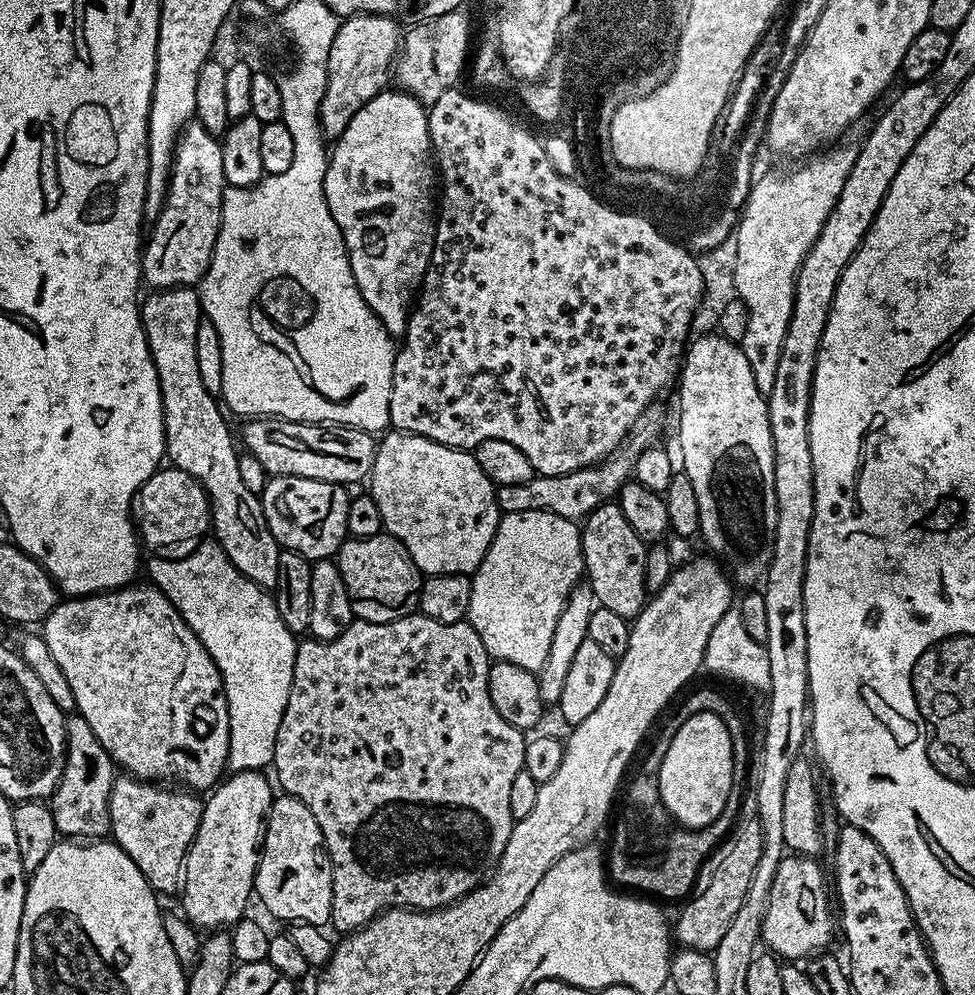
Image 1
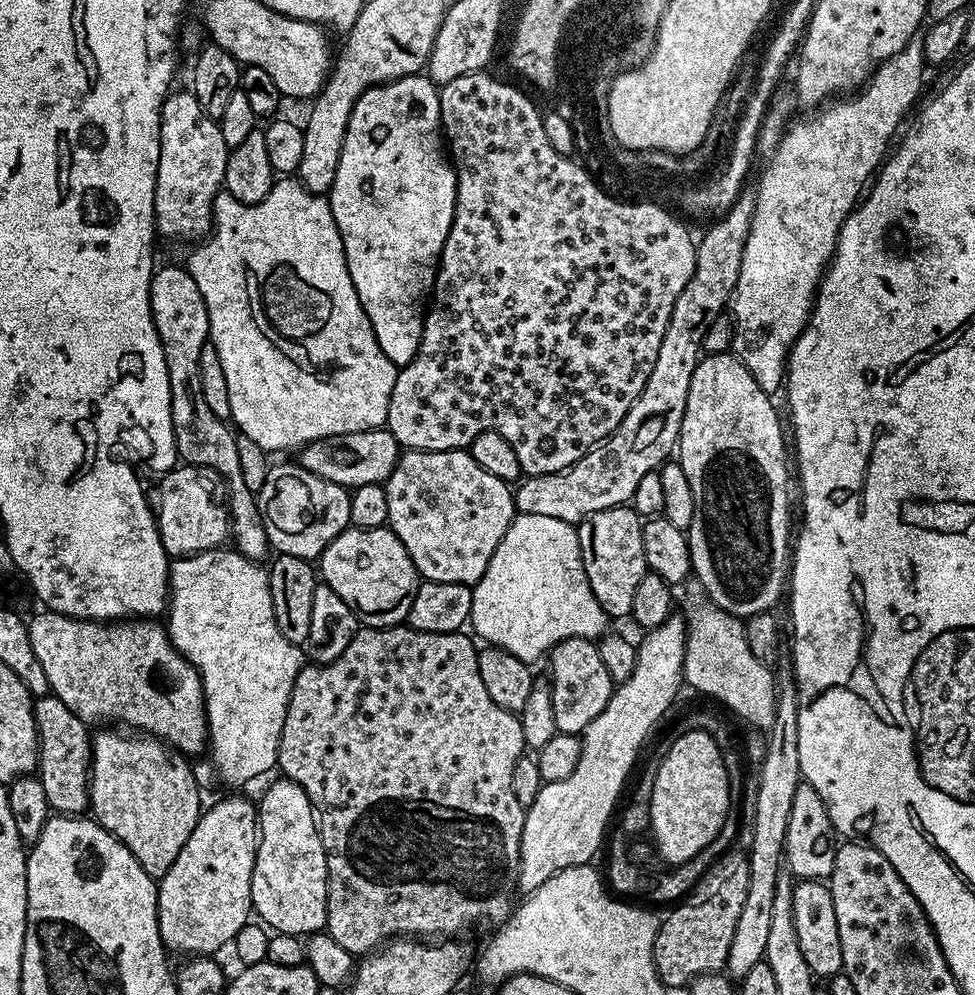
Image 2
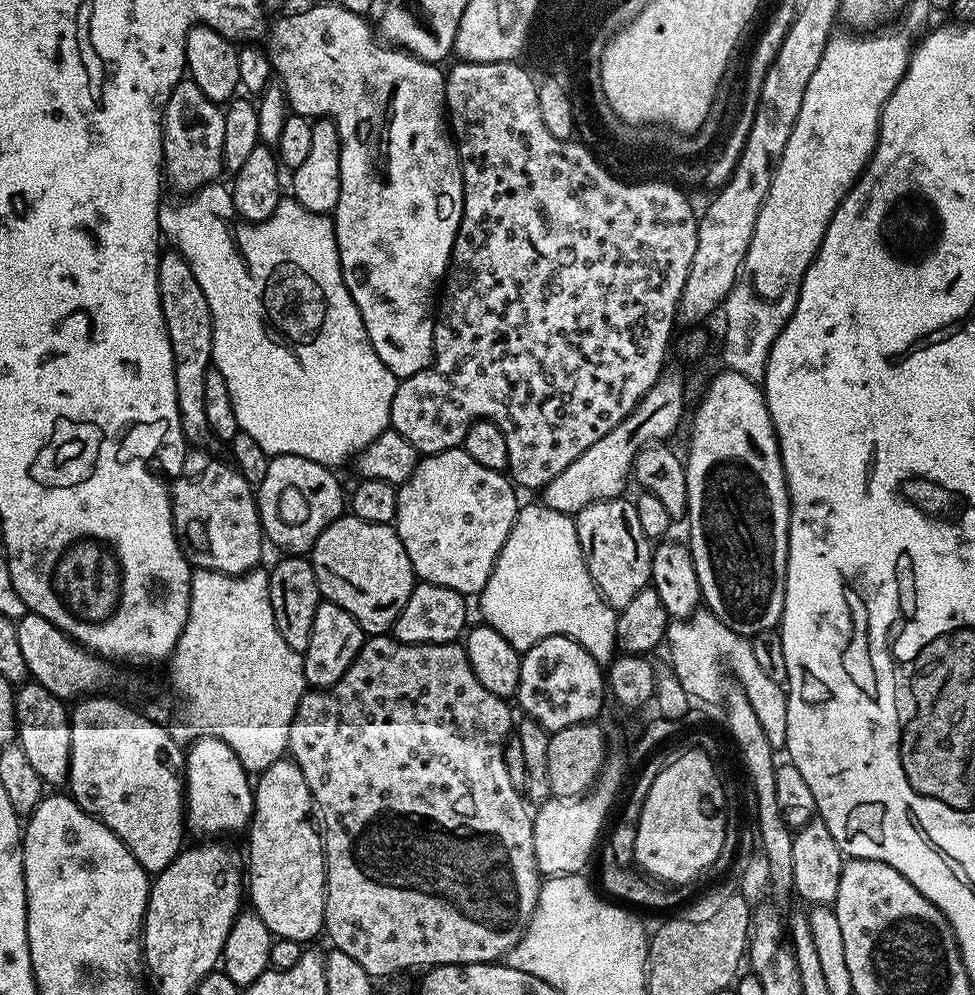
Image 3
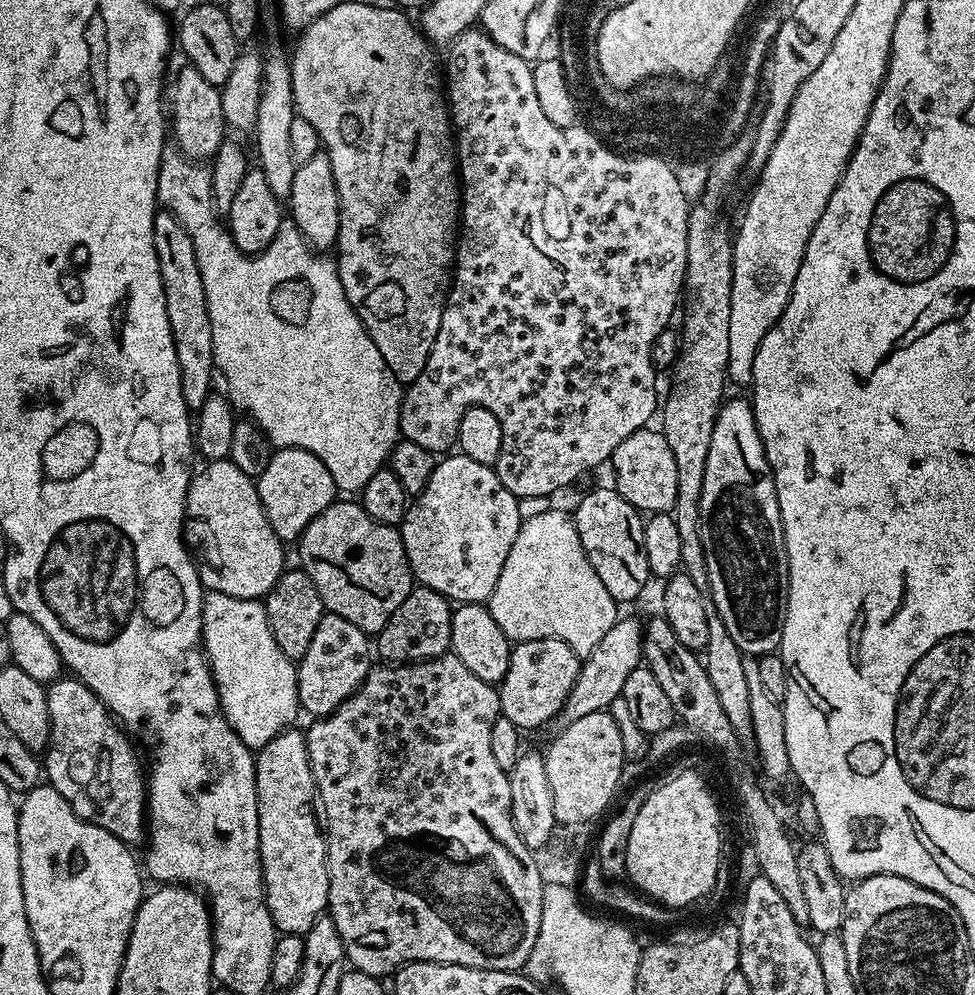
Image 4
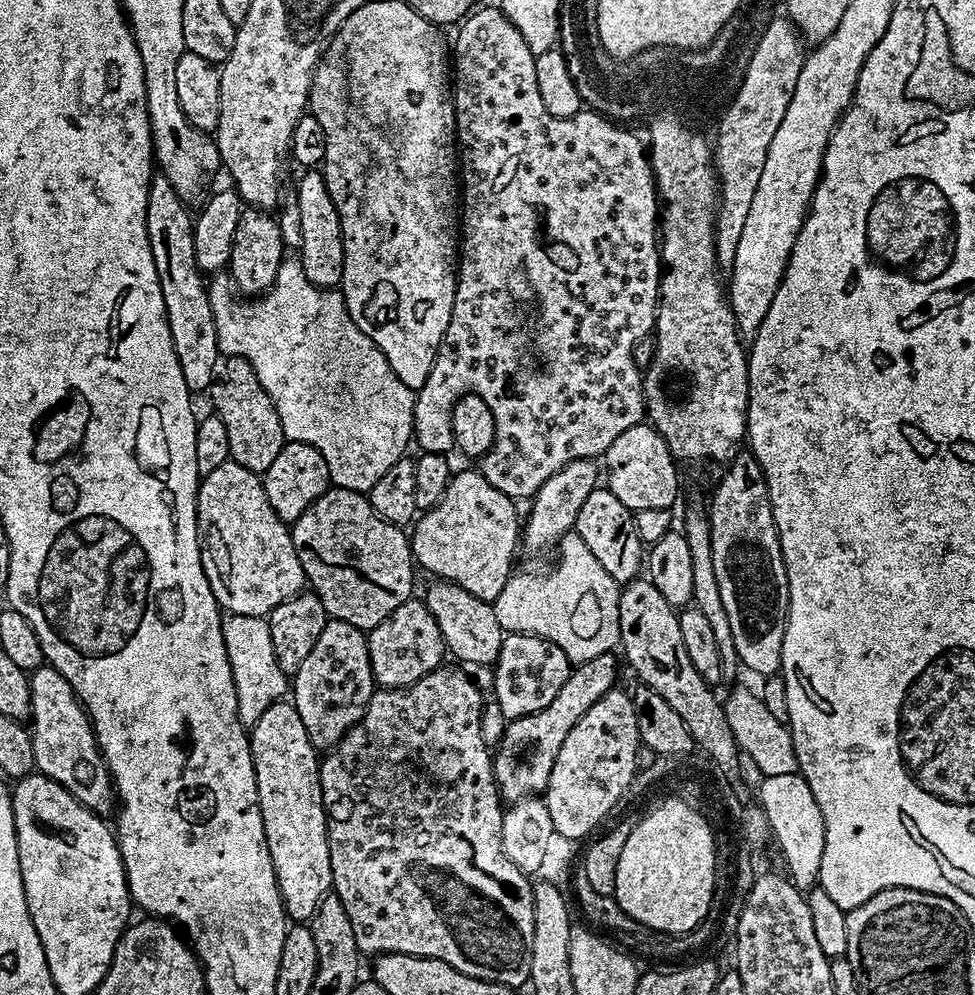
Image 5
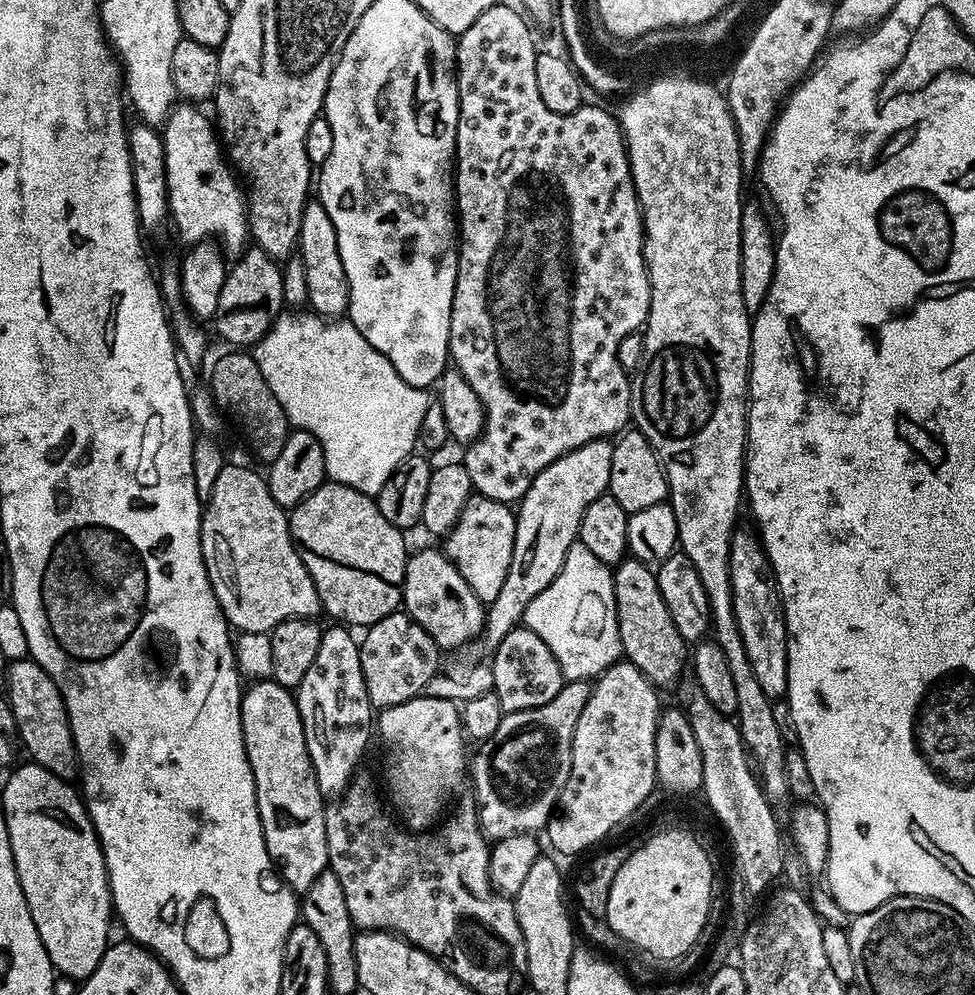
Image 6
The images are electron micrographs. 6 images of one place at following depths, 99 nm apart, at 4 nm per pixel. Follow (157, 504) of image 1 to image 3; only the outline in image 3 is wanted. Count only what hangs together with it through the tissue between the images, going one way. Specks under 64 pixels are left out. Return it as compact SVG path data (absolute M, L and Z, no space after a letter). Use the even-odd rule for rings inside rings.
M231 463L227 464L208 464L197 476L181 474L171 481L170 495L172 497L172 524L176 528L176 538L180 541L185 553L190 557L191 563L196 568L209 568L211 572L225 572L231 576L243 576L245 572L251 572L253 568L261 563L260 555L266 549L266 537L264 529L260 526L260 509L258 507L258 496L254 491L253 485L248 484L246 478L237 471Z

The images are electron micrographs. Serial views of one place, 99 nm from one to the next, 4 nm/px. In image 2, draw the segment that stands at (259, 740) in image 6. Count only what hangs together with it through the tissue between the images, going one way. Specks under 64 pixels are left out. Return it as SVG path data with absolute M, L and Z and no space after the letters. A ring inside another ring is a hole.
M277 778L258 800L252 911L257 917L261 916L259 919L273 933L301 938L321 931L328 923L328 859L320 837L318 817L306 790L293 780Z

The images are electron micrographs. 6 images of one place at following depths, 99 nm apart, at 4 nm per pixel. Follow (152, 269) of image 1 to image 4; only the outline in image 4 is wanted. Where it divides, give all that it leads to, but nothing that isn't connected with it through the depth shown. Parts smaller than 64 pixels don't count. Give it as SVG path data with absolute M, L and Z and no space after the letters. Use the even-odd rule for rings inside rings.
M191 66L176 76L176 89L171 89L172 108L170 104L170 132L176 135L175 143L184 155L197 162L211 161L219 146L226 139L226 125L222 114L221 89L215 84L206 82L198 70Z

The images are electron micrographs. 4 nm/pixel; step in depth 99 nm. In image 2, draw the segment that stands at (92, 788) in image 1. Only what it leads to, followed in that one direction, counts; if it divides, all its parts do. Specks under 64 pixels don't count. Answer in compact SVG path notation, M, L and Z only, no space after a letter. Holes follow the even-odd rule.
M54 695L33 703L36 733L40 739L38 775L46 790L46 802L53 813L74 816L89 807L88 778L92 770L92 736L89 725Z

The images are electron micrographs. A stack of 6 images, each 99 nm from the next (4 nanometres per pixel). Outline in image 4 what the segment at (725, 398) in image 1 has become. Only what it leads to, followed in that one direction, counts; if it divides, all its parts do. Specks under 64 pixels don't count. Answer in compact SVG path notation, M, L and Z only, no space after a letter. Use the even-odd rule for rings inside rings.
M747 399L730 400L721 407L720 412L716 415L714 434L710 434L710 454L706 454L706 475L702 477L700 533L702 534L702 546L706 554L710 599L714 602L722 622L726 622L726 630L730 630L730 638L734 638L734 642L738 642L740 651L744 653L745 657L759 658L766 655L767 652L777 651L782 642L782 626L786 622L786 610L788 609L788 556L784 553L784 527L778 510L778 494L774 486L770 462L766 458L766 450L762 446L762 438L758 434L752 405Z

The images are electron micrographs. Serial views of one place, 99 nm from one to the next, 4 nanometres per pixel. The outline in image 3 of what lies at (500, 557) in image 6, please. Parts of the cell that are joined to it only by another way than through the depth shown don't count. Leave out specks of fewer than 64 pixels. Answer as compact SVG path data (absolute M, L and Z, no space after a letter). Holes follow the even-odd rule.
M463 447L451 448L445 452L433 452L425 455L423 458L417 459L414 474L410 474L408 481L399 485L396 489L396 493L398 494L398 510L396 511L396 519L394 521L398 538L402 538L402 546L406 546L406 554L412 563L412 571L416 573L423 583L450 586L450 590L458 590L465 598L472 598L479 594L486 586L486 582L492 573L494 562L498 558L498 554L502 550L502 546L506 542L506 538L516 521L518 503L516 504L515 491L517 492L517 489L504 472L486 470L486 466L478 466L478 462L474 462L474 458L470 458L470 454L466 454Z

